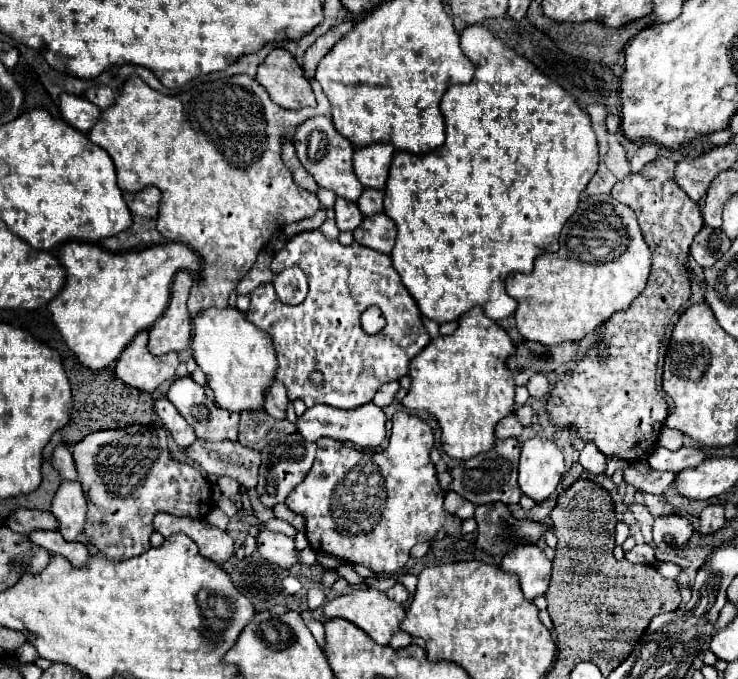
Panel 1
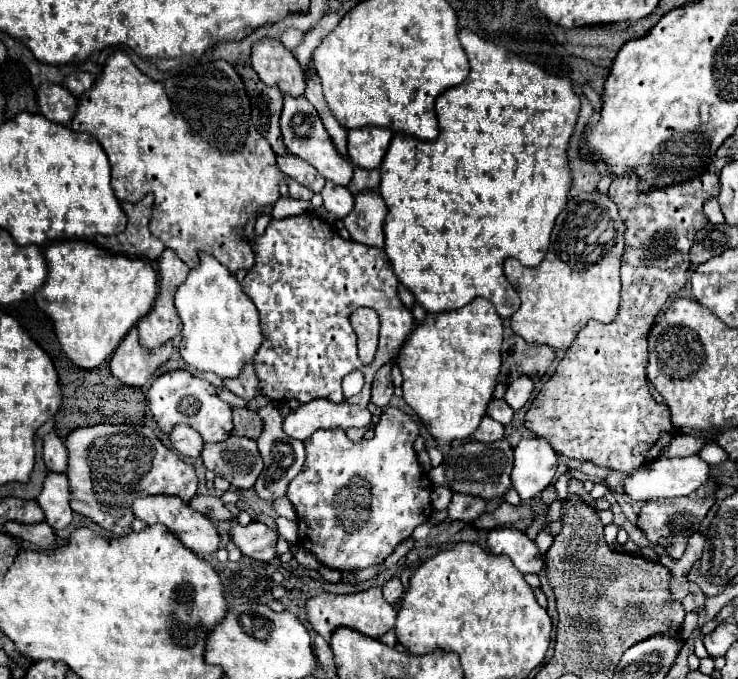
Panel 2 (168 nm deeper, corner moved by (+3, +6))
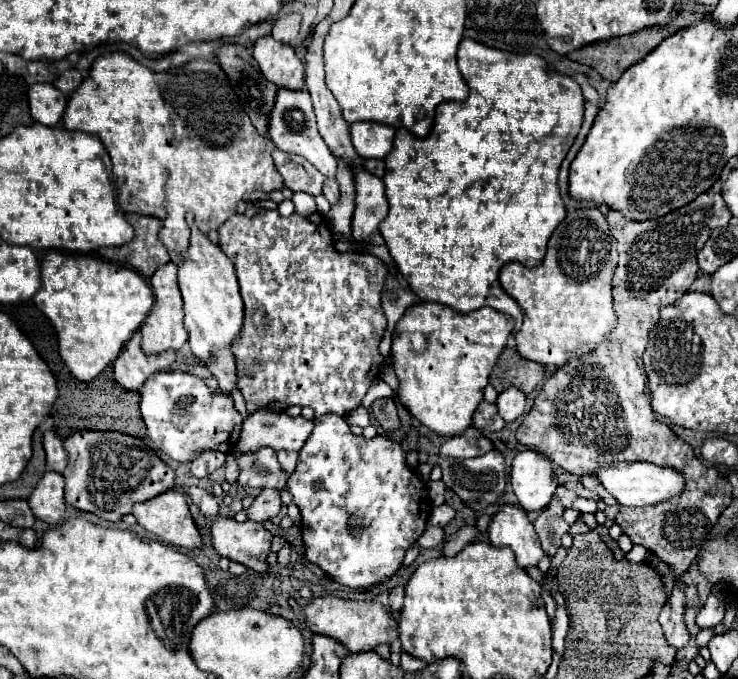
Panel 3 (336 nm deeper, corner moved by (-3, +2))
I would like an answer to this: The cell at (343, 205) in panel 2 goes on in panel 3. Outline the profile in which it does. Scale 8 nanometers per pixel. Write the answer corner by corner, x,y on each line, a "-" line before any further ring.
326,180
324,182
324,192
322,192
324,196
326,196
326,200
330,202
330,204
336,204
338,200
340,200
340,190
338,190
338,182
336,180

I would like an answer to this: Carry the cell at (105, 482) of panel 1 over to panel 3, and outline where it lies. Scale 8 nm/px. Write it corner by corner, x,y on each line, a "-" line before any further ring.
80,430
66,438
68,466
66,478
66,504
92,512
108,522
120,522
132,512
136,502
146,502
164,490
176,488
176,472
166,466
144,440
114,430

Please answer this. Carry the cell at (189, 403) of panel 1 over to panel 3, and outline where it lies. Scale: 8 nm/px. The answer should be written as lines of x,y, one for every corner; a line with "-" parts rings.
156,372
140,388
140,394
140,412
148,436
154,440
158,450
166,452
178,462
190,462
192,454
204,448
230,452
230,448
240,438
242,416
234,408
232,396
212,396
212,390
204,384
202,378
186,372

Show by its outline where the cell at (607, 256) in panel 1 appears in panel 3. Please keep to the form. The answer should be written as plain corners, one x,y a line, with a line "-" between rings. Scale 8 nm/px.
578,208
568,212
568,216
560,222
548,242
548,252
540,266
524,268
518,262
508,262
500,270
502,288
520,304
524,312
522,328
516,332
516,348
518,352
546,366
564,366
572,358
580,358
588,354
594,346
604,342
616,326
616,312
612,304
612,276
618,266
618,250
616,240
610,234
610,226
606,216
598,208

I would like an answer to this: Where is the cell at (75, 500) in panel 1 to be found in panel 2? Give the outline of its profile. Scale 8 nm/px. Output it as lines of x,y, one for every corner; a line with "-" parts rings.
50,472
44,480
42,492
38,494
36,502
44,510
46,522
56,530
66,528
72,522
72,508
68,504
68,496
70,496
70,488
66,474

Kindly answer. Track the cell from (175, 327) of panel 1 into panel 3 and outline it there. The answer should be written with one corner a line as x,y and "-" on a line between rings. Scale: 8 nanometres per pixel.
174,262
160,266
150,278
150,286
154,290
156,304
140,328
142,330
142,350
144,354
160,354
168,348
180,350
188,340
188,332
182,324
182,296
178,288
178,266

